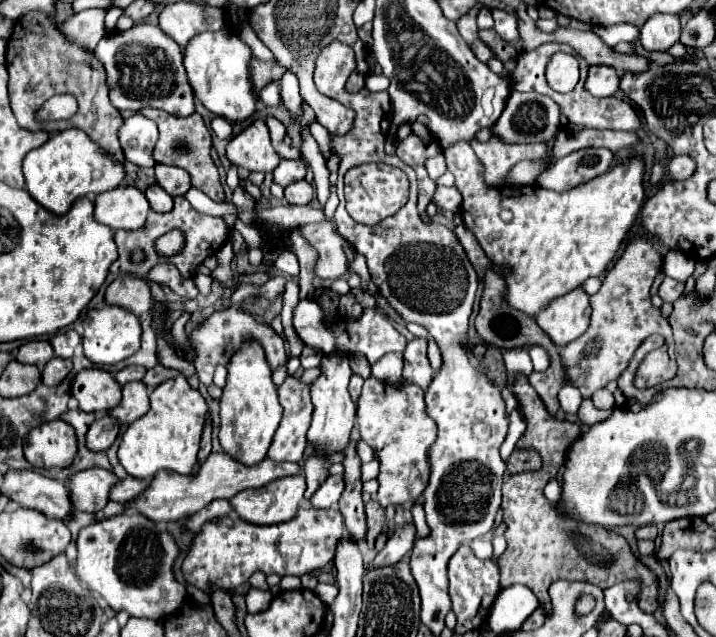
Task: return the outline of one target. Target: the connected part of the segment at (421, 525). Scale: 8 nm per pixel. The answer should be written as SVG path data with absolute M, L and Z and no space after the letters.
M420 501L416 502L410 506L409 510L412 513L413 522L415 522L416 535L418 535L418 539L420 539L420 537L424 537L424 535L428 533L428 531L426 531L428 527L426 527L426 517L423 505Z

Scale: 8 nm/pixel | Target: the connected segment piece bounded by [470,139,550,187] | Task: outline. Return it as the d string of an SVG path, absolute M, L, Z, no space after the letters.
M490 139L486 143L470 141L474 153L480 157L484 165L484 183L486 185L506 185L506 175L510 175L510 167L514 163L526 159L546 161L550 159L550 149L546 143L532 143L532 145L504 145L502 141Z

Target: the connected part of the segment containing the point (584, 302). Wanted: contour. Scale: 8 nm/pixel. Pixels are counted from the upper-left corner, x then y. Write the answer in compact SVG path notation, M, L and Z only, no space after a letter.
M578 287L560 299L554 299L554 303L538 313L536 323L554 345L564 347L566 343L578 339L590 323L588 295Z

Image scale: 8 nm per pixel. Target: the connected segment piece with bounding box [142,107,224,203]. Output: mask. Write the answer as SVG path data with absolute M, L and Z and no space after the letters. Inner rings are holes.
M150 107L142 109L142 113L144 113L146 117L150 117L152 121L156 121L158 131L160 131L160 139L158 139L158 143L156 143L154 147L154 153L152 153L154 161L156 161L156 163L170 163L170 165L176 165L176 167L186 169L186 171L190 173L190 177L192 177L192 187L204 191L210 199L214 199L214 201L218 201L218 203L224 201L224 187L222 187L222 183L220 183L218 169L216 169L216 165L214 165L214 161L212 161L212 157L210 157L210 147L212 147L210 129L206 127L202 115L192 113L190 117L176 117L176 115L170 115L170 113L166 113L166 111L150 109ZM178 139L188 141L188 151L186 151L186 153L180 153L180 151L174 149L174 143L176 143Z

